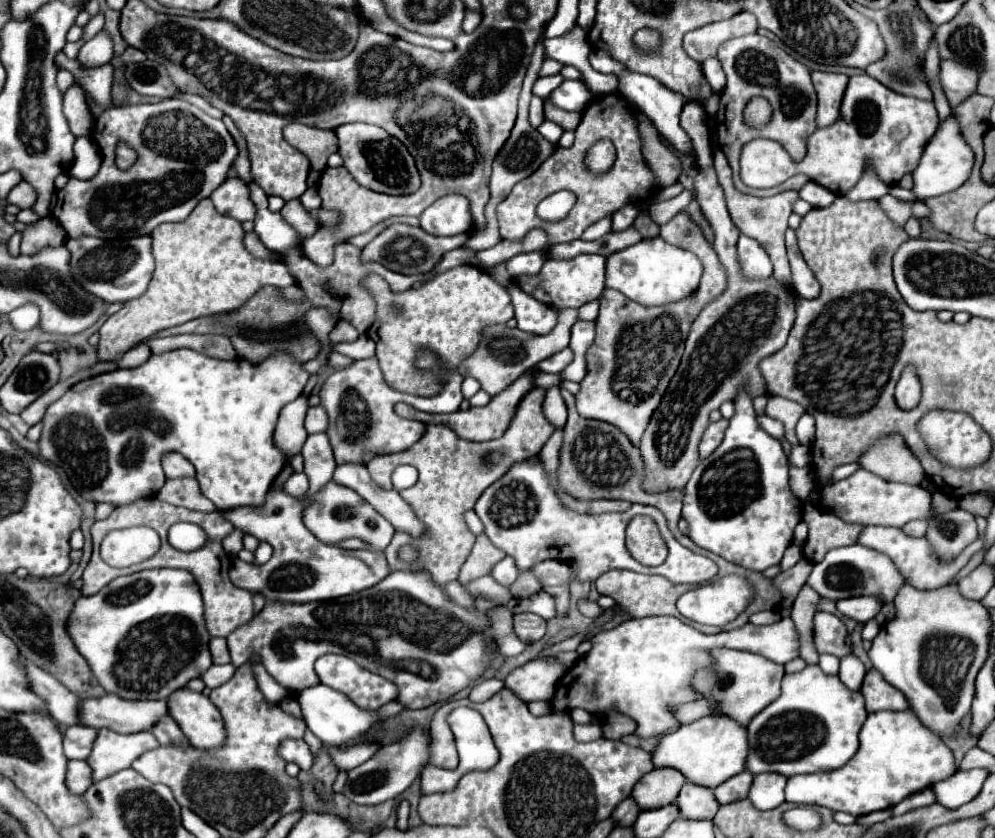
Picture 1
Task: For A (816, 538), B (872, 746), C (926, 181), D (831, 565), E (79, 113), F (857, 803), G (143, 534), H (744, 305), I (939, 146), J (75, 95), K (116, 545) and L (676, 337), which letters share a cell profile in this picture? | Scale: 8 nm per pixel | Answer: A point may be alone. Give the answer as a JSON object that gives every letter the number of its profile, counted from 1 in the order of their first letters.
{"A":1,"B":2,"C":3,"D":4,"E":5,"F":2,"G":6,"H":7,"I":3,"J":5,"K":6,"L":8}

